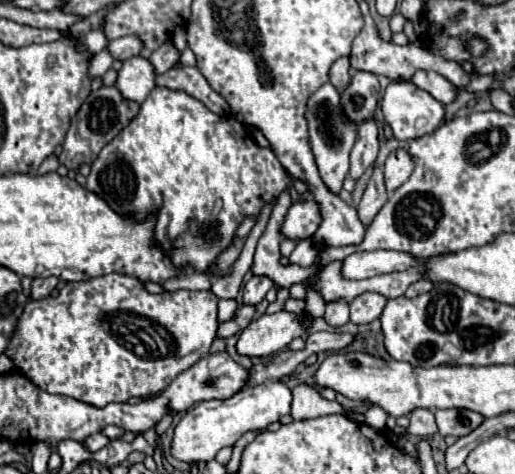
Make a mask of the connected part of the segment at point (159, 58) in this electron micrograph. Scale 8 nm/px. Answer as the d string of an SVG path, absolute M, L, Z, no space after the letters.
M169 43L169 45L161 45L161 49L157 49L157 51L149 57L149 63L151 63L153 69L155 69L155 75L165 73L165 71L171 69L177 61L179 61L179 53L177 53L177 49L175 49L171 43Z

